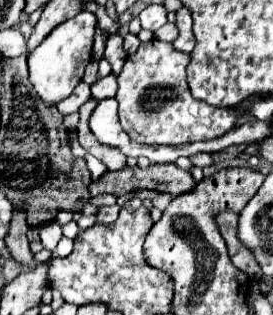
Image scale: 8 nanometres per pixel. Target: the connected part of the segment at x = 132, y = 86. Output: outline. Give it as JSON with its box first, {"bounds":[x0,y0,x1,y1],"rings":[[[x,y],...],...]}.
{"bounds":[119,39,247,145],"rings":[[[151,39],[127,57],[119,73],[119,121],[123,131],[137,143],[147,145],[183,145],[207,141],[235,129],[235,121],[247,113],[237,107],[211,107],[195,99],[187,85],[187,65],[191,57],[177,51],[173,43]]]}

